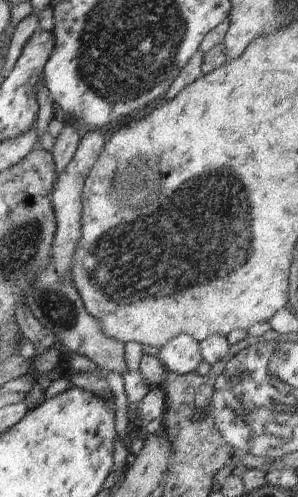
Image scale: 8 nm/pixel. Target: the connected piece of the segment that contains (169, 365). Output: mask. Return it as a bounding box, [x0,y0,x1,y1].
[157,334,203,375]

